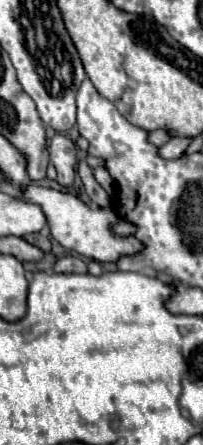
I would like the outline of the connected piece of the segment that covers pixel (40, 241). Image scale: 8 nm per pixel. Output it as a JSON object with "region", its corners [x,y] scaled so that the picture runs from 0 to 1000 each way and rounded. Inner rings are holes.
{"region":[[[133,526],[123,539],[143,548],[172,548],[182,557],[202,557],[212,566],[241,566],[251,562],[251,544],[241,544],[241,535],[222,526]]]}

